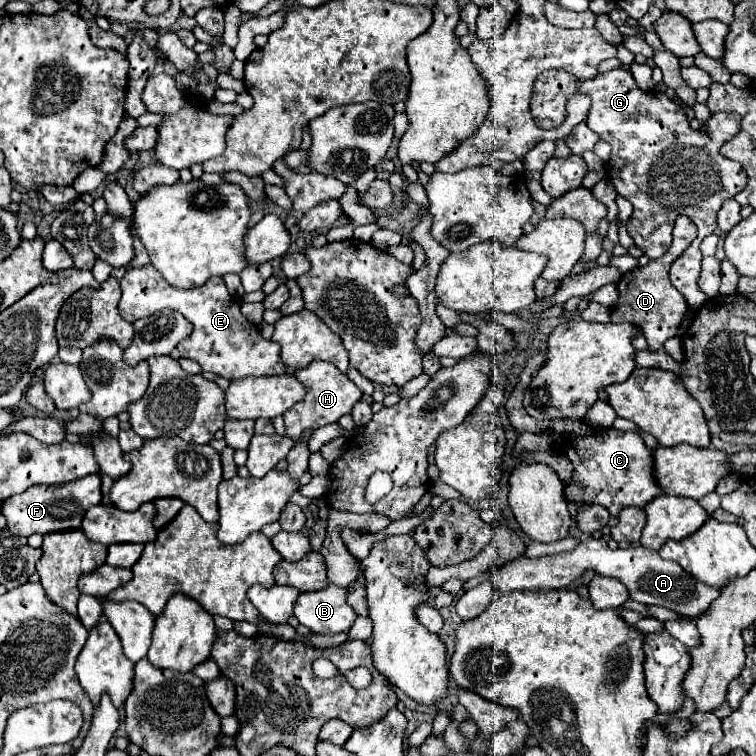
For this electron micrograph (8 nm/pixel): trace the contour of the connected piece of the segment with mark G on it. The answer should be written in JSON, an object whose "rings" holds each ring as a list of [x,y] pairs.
{"rings":[[[613,69],[583,83],[575,81],[575,77],[566,71],[548,70],[537,77],[531,97],[531,113],[541,129],[553,129],[563,123],[567,117],[564,107],[573,91],[583,91],[591,97],[587,125],[613,147],[609,159],[611,183],[617,193],[633,205],[627,233],[633,237],[635,245],[647,257],[661,257],[671,245],[671,229],[677,215],[683,213],[697,225],[699,239],[673,261],[669,277],[691,307],[703,305],[705,295],[697,287],[703,259],[699,243],[715,233],[717,213],[723,201],[735,197],[747,183],[743,167],[719,153],[721,145],[739,133],[741,117],[733,113],[713,113],[707,121],[707,133],[693,131],[681,105],[661,91],[639,89],[627,69]]]}

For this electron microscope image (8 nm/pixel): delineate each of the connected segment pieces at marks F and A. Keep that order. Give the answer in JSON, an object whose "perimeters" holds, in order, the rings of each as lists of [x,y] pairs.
{"perimeters":[[[[89,475],[77,481],[69,481],[69,485],[33,485],[33,489],[27,489],[17,497],[9,497],[9,501],[1,505],[1,515],[7,519],[5,529],[13,537],[29,537],[33,533],[47,535],[67,529],[79,529],[85,511],[91,505],[97,505],[99,501],[101,501],[101,479],[99,475]]],[[[593,537],[581,541],[573,551],[557,555],[541,555],[541,557],[521,555],[515,561],[497,565],[493,571],[493,581],[497,595],[509,591],[523,591],[523,589],[563,589],[571,585],[585,569],[597,571],[599,575],[605,577],[619,579],[629,589],[629,597],[633,601],[645,605],[661,605],[691,617],[699,617],[719,597],[719,589],[695,581],[675,561],[665,561],[655,551],[649,551],[645,547],[611,551],[603,539],[593,539]]]]}

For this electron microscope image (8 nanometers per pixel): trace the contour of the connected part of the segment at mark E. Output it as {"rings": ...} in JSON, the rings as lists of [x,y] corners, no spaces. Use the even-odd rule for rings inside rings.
{"rings":[[[145,265],[141,269],[129,269],[121,279],[121,289],[123,295],[119,301],[119,313],[129,323],[149,317],[163,307],[175,309],[189,317],[193,323],[193,333],[180,341],[177,349],[181,357],[197,361],[203,371],[217,373],[225,379],[285,375],[287,367],[281,361],[281,347],[271,339],[263,339],[259,329],[245,319],[241,313],[241,303],[229,295],[223,277],[211,277],[203,287],[183,291],[165,283],[153,265]]]}

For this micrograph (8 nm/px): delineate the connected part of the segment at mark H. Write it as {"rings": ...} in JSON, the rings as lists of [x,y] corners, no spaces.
{"rings":[[[313,361],[309,367],[295,371],[295,377],[307,387],[307,395],[283,415],[289,437],[299,437],[305,429],[317,429],[317,427],[339,421],[343,415],[351,413],[353,405],[363,395],[359,387],[347,375],[343,375],[339,369],[323,361]]]}

